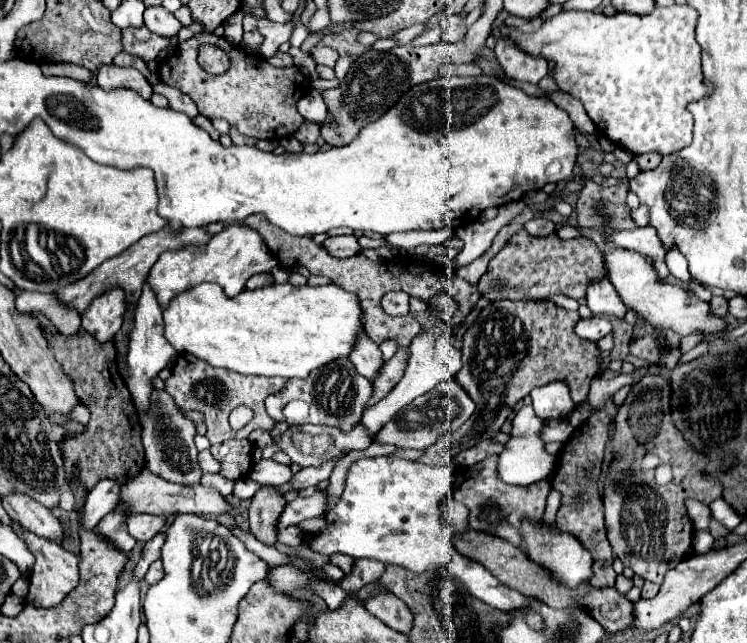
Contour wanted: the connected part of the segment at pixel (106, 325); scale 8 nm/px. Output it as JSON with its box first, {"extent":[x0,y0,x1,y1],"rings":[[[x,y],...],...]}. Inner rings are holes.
{"extent":[82,289,124,343],"rings":[[[110,289],[92,301],[82,317],[82,329],[92,333],[92,337],[100,343],[112,341],[114,335],[122,329],[124,309],[124,295],[118,289]]]}

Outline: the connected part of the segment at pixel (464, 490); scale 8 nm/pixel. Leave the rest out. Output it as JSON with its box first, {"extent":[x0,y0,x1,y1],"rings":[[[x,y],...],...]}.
{"extent":[452,457,550,547],"rings":[[[488,457],[488,459],[480,461],[476,465],[476,475],[462,481],[456,487],[452,487],[452,493],[454,493],[456,501],[464,503],[470,509],[470,519],[468,519],[470,529],[502,537],[502,539],[510,541],[512,545],[522,547],[520,525],[526,519],[532,521],[534,525],[542,523],[542,515],[546,509],[546,497],[550,493],[550,483],[540,481],[536,485],[530,485],[530,489],[504,485],[496,473],[496,461],[498,461],[498,457]]]}

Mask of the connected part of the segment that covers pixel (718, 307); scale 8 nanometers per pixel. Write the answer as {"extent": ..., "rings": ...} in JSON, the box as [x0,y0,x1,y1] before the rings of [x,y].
{"extent":[710,297,728,317],"rings":[[[712,297],[710,301],[710,311],[716,315],[716,317],[724,317],[728,313],[728,301],[724,297]]]}

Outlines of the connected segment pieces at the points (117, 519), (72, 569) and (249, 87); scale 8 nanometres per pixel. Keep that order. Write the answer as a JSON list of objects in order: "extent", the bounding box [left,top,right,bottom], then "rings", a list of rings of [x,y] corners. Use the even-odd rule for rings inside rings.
[{"extent":[96,505,136,553],"rings":[[[122,505],[116,511],[110,511],[96,527],[98,533],[102,533],[106,539],[112,539],[112,543],[116,543],[116,547],[124,549],[126,553],[132,551],[132,547],[136,545],[136,539],[132,535],[128,535],[128,531],[126,531],[128,517],[130,517],[130,509],[126,505]]]},{"extent":[12,523,80,607],"rings":[[[12,523],[12,529],[16,531],[18,537],[22,537],[28,545],[28,549],[36,555],[36,563],[34,563],[34,569],[32,569],[32,575],[30,575],[30,593],[26,595],[26,603],[32,603],[36,607],[54,607],[58,605],[80,581],[80,573],[78,573],[78,563],[80,559],[66,551],[60,543],[54,543],[54,541],[44,541],[24,529],[20,529],[18,523]]]},{"extent":[158,35,312,139],"rings":[[[196,35],[184,43],[178,43],[174,53],[160,61],[158,65],[160,81],[166,85],[174,85],[182,93],[186,93],[196,105],[200,115],[214,119],[224,117],[230,125],[234,125],[240,133],[258,137],[258,139],[276,139],[294,135],[296,129],[304,123],[300,113],[296,111],[298,99],[302,99],[308,89],[312,89],[310,79],[298,69],[298,67],[272,67],[264,57],[260,55],[246,55],[240,47],[232,47],[226,43],[226,39],[216,35]],[[202,43],[212,43],[228,53],[230,67],[224,75],[210,75],[206,73],[196,57],[198,47]]]}]

